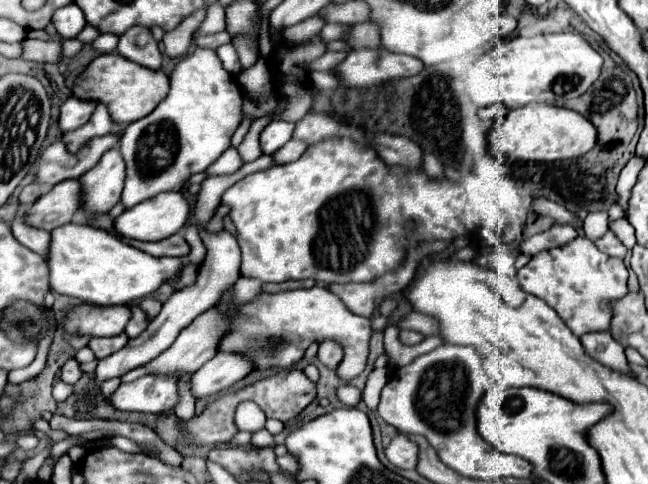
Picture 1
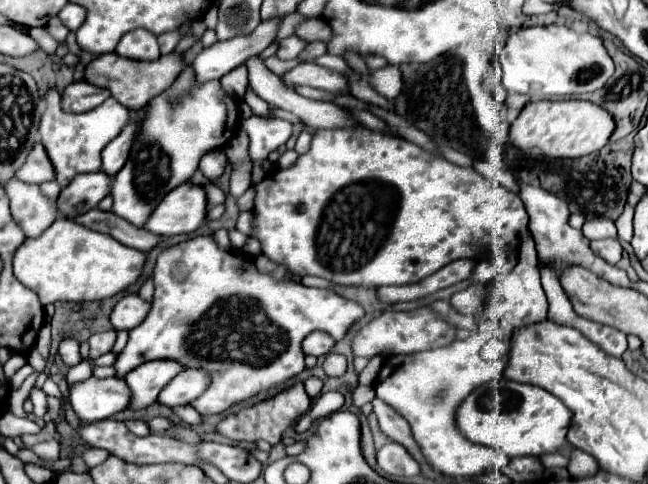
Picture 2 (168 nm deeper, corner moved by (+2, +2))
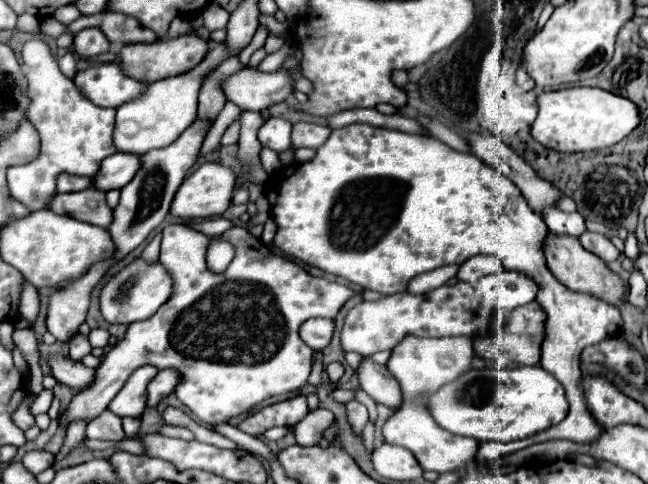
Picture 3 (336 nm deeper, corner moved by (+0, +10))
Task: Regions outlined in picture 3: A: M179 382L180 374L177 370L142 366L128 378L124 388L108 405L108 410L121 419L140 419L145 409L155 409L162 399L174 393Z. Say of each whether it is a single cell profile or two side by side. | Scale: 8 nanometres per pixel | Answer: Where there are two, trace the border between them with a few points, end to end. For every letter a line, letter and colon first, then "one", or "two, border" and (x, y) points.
A: two, border (159, 370), (149, 380), (145, 389), (145, 405), (147, 408)

